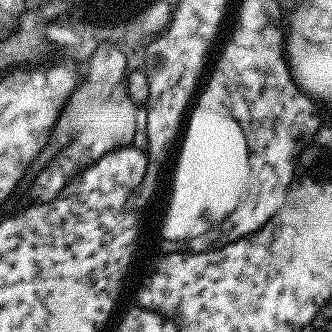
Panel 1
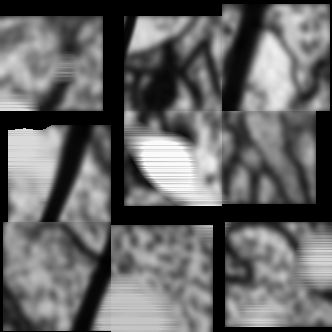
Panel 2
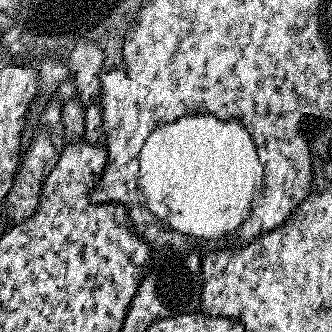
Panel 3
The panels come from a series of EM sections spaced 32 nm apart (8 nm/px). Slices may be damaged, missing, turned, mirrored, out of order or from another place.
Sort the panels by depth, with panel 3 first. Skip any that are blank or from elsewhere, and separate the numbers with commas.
3, 2, 1

